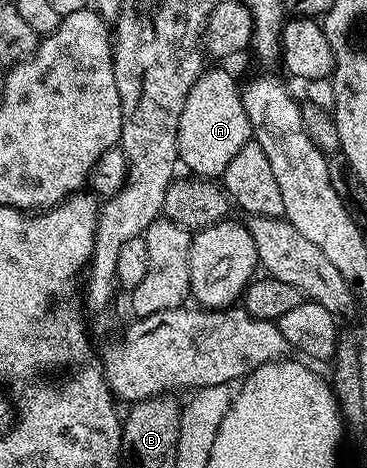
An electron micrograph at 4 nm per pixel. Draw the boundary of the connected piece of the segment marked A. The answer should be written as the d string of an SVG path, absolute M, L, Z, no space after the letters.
M212 65L209 69L201 70L198 81L194 81L194 85L190 89L190 93L186 93L186 105L182 105L182 117L178 117L178 145L176 153L181 164L184 163L189 167L191 174L196 177L215 180L217 177L223 176L226 165L230 165L234 153L238 153L238 149L242 149L242 145L246 145L252 139L252 126L246 117L246 109L244 102L240 96L242 87L236 79L227 71L227 66Z

